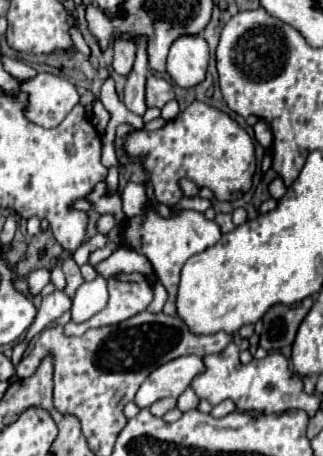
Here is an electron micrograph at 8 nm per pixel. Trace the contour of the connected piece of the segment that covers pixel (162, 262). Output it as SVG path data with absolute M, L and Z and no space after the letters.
M149 209L145 215L137 215L137 217L133 217L133 219L129 219L125 223L123 237L125 237L123 241L127 243L127 247L143 253L151 261L157 279L165 285L165 289L169 293L169 299L167 299L167 303L163 307L163 313L177 315L175 299L177 299L181 267L185 265L185 261L189 257L205 251L207 247L213 247L221 239L221 227L215 221L205 219L205 215L199 213L199 211L183 209L183 211L177 211L169 219L163 219L155 211Z

